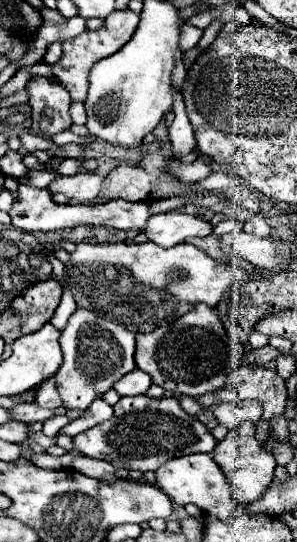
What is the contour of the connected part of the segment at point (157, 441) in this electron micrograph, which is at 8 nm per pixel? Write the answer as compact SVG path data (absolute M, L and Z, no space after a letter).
M146 395L122 397L114 405L112 419L80 433L74 437L74 447L94 459L112 463L114 467L126 467L136 471L156 471L162 463L174 457L192 455L192 453L210 453L218 441L212 433L192 415L182 411L176 397L150 399Z

